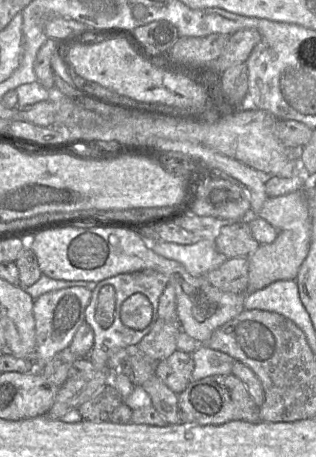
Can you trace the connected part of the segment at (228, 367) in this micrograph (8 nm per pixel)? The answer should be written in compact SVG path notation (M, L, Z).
M202 344L192 353L192 358L194 360L192 381L209 376L232 374L232 368L236 362L231 356Z

